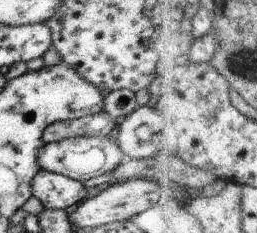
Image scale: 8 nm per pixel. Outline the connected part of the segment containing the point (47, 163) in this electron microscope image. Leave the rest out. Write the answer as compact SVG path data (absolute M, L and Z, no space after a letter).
M77 136L61 138L59 141L43 144L37 149L36 165L39 169L83 182L85 179L113 171L123 160L117 144L106 136Z

